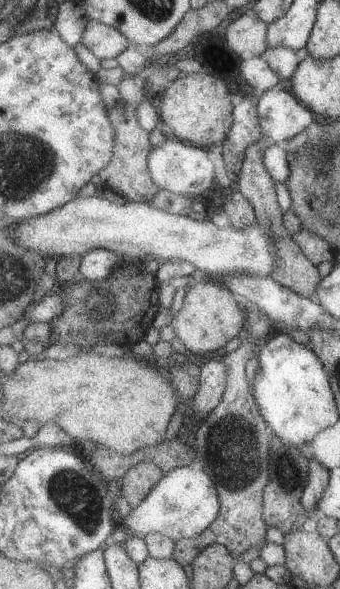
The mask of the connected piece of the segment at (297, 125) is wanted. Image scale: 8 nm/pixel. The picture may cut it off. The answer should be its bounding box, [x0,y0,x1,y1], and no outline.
[255,87,313,143]

